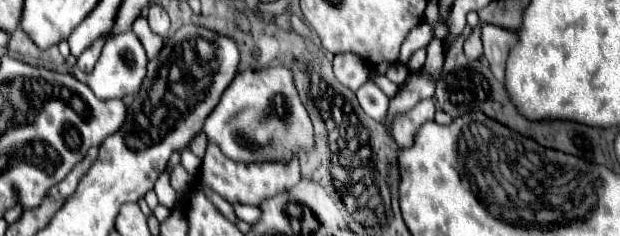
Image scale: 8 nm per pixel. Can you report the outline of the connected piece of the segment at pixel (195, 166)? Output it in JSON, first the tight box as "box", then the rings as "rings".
{"box":[181,148,201,176],"rings":[[[185,148],[185,150],[181,152],[181,166],[183,166],[191,176],[197,176],[197,174],[199,174],[201,160],[199,160],[189,148]]]}

